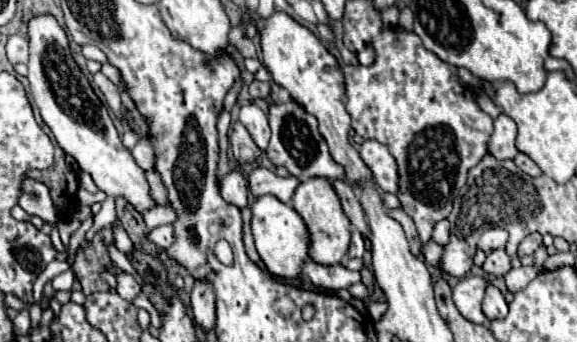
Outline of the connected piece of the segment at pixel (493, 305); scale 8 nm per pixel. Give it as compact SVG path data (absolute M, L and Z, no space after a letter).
M488 284L488 288L486 288L482 310L484 310L484 314L486 314L488 320L502 318L502 316L508 314L508 304L506 304L502 292L496 286L492 286L492 284Z

